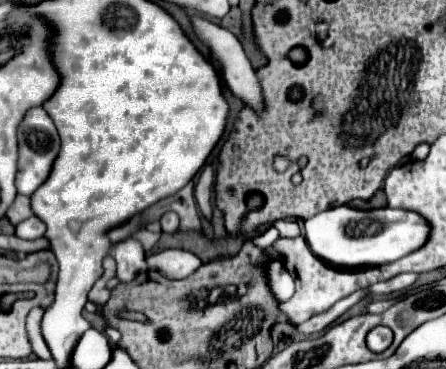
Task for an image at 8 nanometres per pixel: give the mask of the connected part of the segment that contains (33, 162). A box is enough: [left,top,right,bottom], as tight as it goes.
[16,108,60,196]

